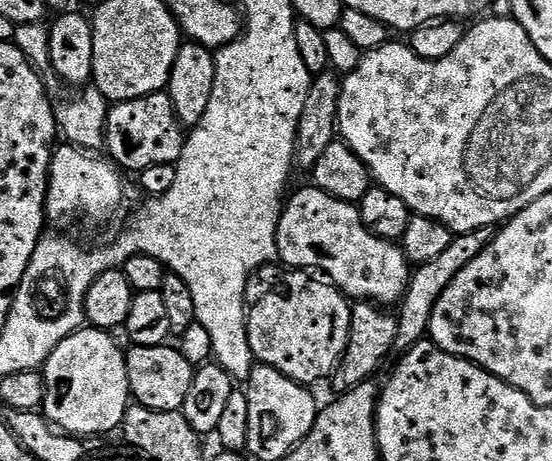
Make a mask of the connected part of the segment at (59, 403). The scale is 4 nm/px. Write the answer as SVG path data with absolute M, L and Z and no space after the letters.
M87 326L68 336L53 353L46 358L42 380L46 383L44 401L40 408L47 423L57 430L75 437L86 435L106 435L109 431L117 432L124 421L126 408L131 406L132 396L128 385L128 369L123 348L118 348L115 336L108 331L99 331L96 327Z

